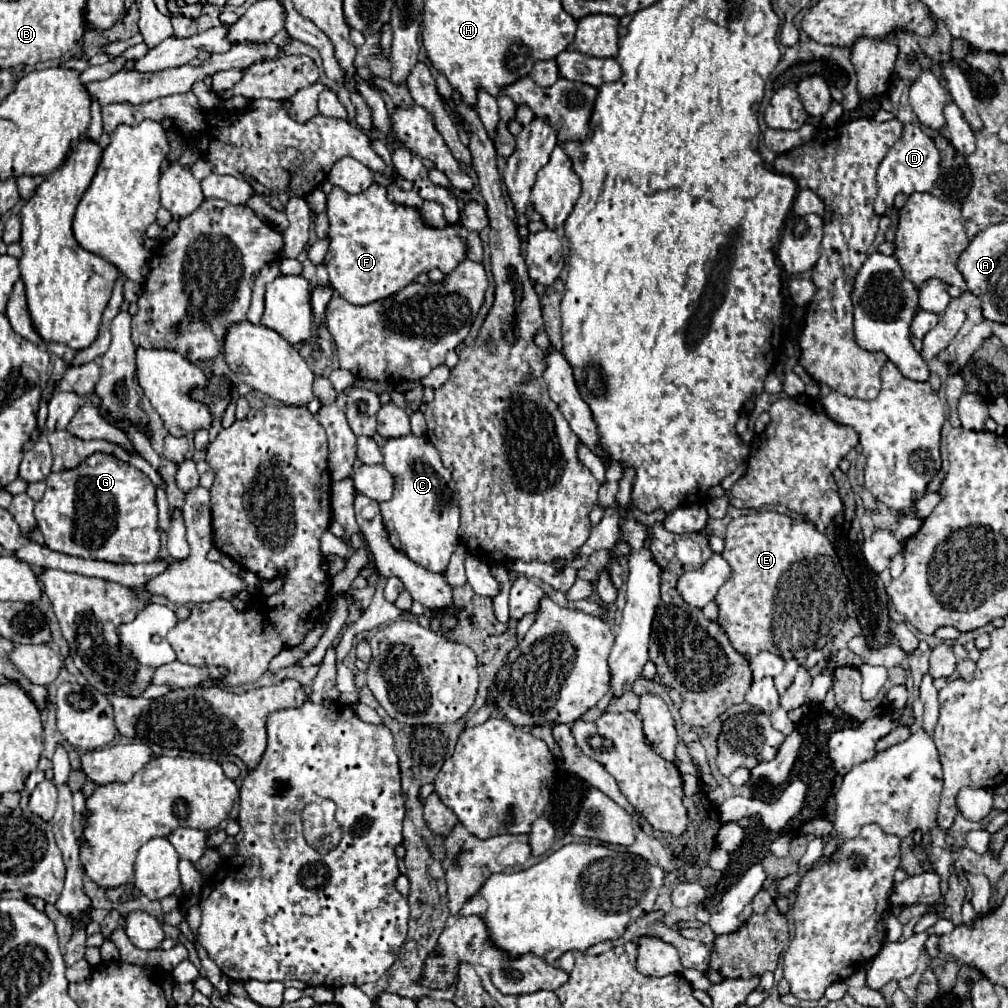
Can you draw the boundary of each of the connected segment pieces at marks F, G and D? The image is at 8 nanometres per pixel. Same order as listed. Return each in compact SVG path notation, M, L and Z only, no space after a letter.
M372 184L368 190L352 196L342 188L334 186L328 194L328 220L330 220L330 250L324 258L324 266L330 276L332 288L350 304L370 304L382 300L386 296L396 294L400 288L408 286L422 272L430 272L432 268L440 268L444 274L450 274L458 262L462 260L482 260L482 242L478 232L468 232L464 226L448 226L444 230L436 230L424 224L420 212L410 206L394 204L386 198L386 188Z
M92 454L72 470L52 472L34 516L54 552L116 564L154 562L160 556L154 484L138 468L108 454Z
M904 124L902 138L892 146L892 150L884 156L878 168L878 196L874 202L874 212L878 216L888 216L894 204L894 196L904 192L906 196L914 192L930 192L940 176L940 154L934 146L932 138L920 130L916 124Z

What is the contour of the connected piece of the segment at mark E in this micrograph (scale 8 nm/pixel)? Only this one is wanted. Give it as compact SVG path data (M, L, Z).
M754 512L734 518L728 524L724 538L724 560L730 564L732 574L716 594L718 624L730 638L730 644L744 656L756 656L766 650L782 654L790 650L790 656L804 662L812 650L824 648L844 626L846 614L846 586L848 580L842 572L838 554L830 540L816 530L810 520L794 520L778 512Z

